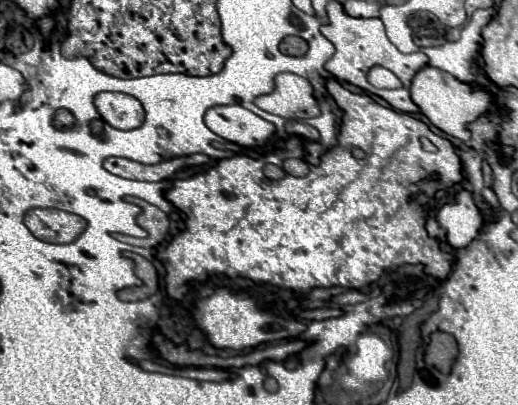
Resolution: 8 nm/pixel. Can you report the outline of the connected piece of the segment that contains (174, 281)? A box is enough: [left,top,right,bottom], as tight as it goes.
[156,79,462,299]

